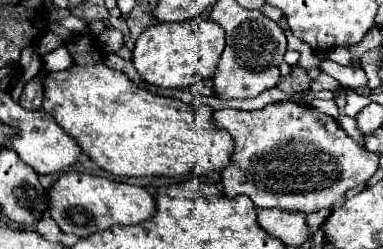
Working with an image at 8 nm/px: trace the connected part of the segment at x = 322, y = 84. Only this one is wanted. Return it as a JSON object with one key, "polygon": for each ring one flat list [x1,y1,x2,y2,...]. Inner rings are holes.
{"polygon":[[324,72,310,82,310,90,318,92,318,90,336,90,338,88,338,82,332,78,332,76,326,76]]}

